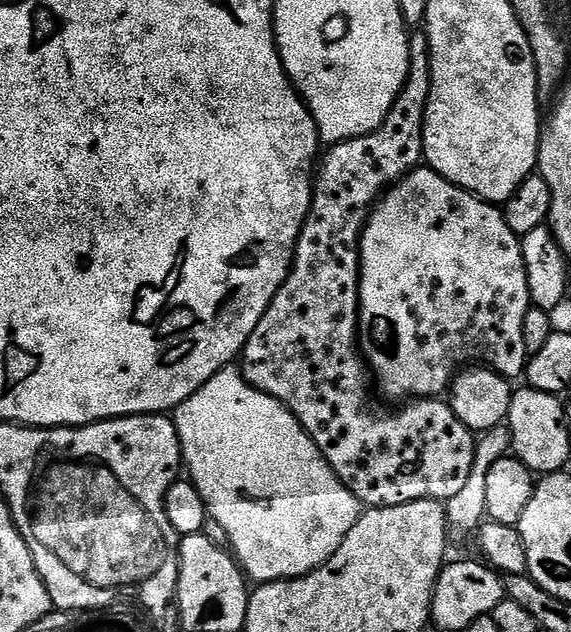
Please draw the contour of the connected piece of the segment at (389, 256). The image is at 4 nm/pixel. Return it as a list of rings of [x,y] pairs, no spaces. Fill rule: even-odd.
[[[419,166],[415,168],[413,172],[409,172],[406,175],[406,179],[400,180],[397,184],[393,185],[393,187],[379,199],[378,203],[373,205],[370,215],[366,217],[366,224],[362,228],[362,239],[358,241],[358,251],[360,253],[360,263],[358,266],[358,347],[361,351],[363,361],[368,365],[369,371],[372,373],[373,383],[374,380],[378,383],[379,390],[382,391],[388,399],[398,400],[397,402],[406,402],[411,398],[437,397],[439,394],[445,393],[447,389],[449,389],[460,366],[469,365],[471,362],[478,366],[492,368],[495,372],[498,372],[501,376],[505,376],[506,379],[511,382],[517,381],[517,376],[519,378],[525,373],[528,357],[526,355],[526,347],[524,346],[524,314],[532,306],[530,302],[530,291],[528,290],[528,274],[524,270],[524,254],[522,253],[521,239],[515,232],[508,230],[508,222],[502,217],[501,207],[488,204],[485,200],[480,200],[477,196],[473,196],[471,192],[466,192],[462,188],[456,187],[455,184],[449,184],[440,173],[433,172],[429,166]]]

